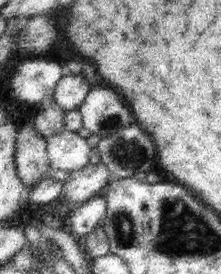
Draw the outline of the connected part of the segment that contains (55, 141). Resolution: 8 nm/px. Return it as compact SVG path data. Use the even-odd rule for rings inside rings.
M64 129L47 137L47 155L49 167L62 171L74 171L82 169L90 161L92 147L77 132Z

